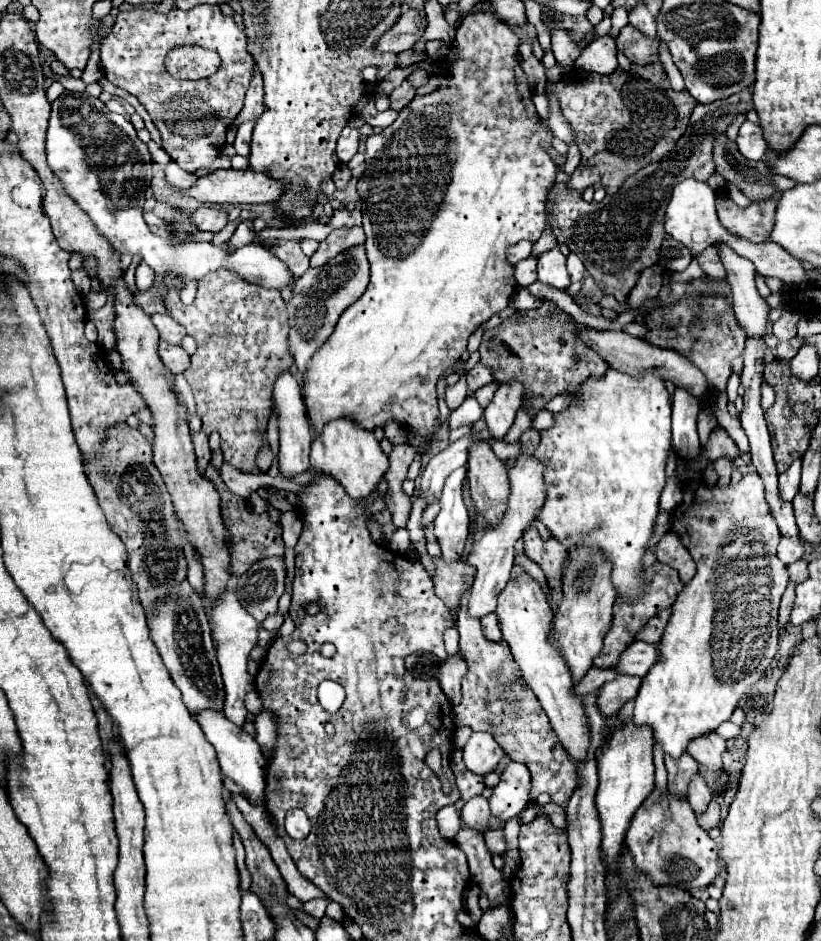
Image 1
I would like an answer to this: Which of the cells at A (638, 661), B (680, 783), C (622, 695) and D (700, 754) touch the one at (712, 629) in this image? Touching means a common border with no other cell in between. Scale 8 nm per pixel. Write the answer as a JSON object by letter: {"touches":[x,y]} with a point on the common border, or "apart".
{"A":{"touches":[656,661]},"B":{"touches":[674,759]},"C":{"touches":[638,689]},"D":{"touches":[697,738]}}

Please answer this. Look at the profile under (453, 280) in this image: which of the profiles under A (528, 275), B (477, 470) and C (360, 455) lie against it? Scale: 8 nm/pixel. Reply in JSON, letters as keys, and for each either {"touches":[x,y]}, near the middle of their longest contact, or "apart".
{"A":{"touches":[515,278]},"B":"apart","C":{"touches":[346,416]}}

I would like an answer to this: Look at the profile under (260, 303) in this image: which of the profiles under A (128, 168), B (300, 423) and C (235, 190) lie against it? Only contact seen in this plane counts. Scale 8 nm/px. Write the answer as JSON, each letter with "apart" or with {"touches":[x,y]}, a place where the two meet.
{"A":{"touches":[245,280]},"B":{"touches":[276,377]},"C":"apart"}

